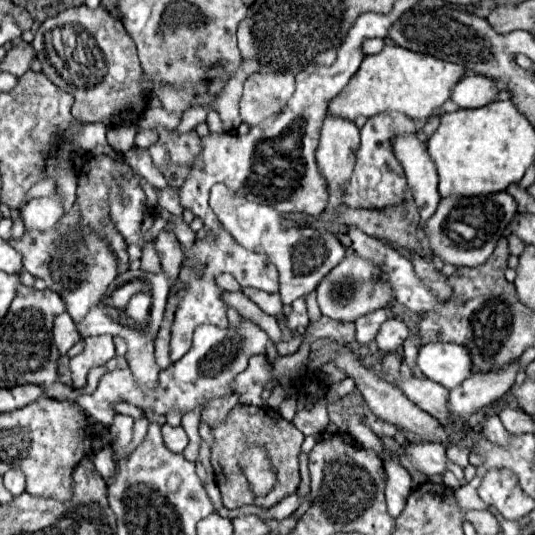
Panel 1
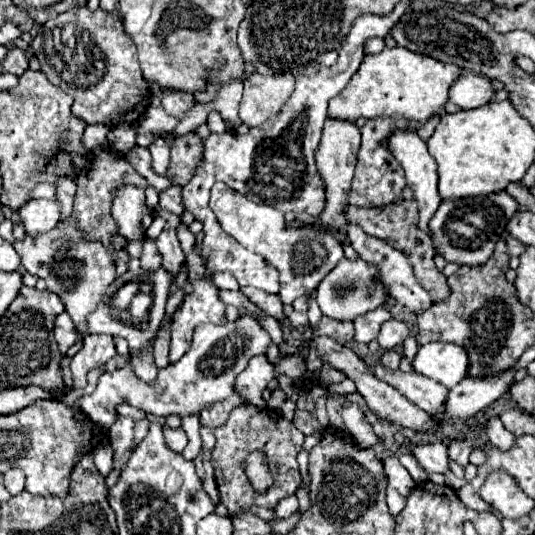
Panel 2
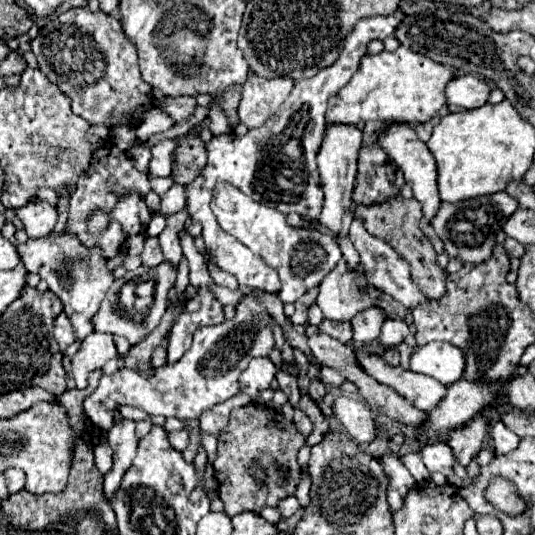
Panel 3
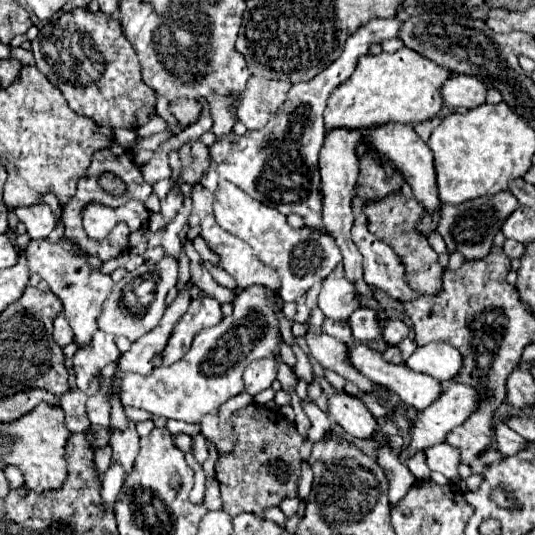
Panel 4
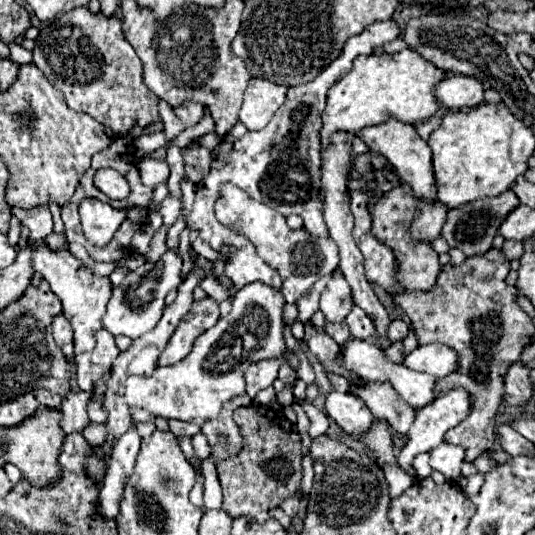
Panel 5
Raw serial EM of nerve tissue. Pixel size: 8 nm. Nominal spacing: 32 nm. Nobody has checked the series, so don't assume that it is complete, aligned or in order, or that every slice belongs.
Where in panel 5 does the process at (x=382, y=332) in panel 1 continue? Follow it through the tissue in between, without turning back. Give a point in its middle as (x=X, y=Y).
(x=397, y=331)

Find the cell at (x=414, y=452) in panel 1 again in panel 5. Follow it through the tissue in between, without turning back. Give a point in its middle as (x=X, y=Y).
(x=448, y=458)

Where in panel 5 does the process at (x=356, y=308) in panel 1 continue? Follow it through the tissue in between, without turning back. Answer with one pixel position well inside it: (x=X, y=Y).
(x=337, y=302)

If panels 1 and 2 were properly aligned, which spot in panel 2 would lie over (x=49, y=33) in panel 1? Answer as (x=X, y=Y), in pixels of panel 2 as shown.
(x=49, y=33)

